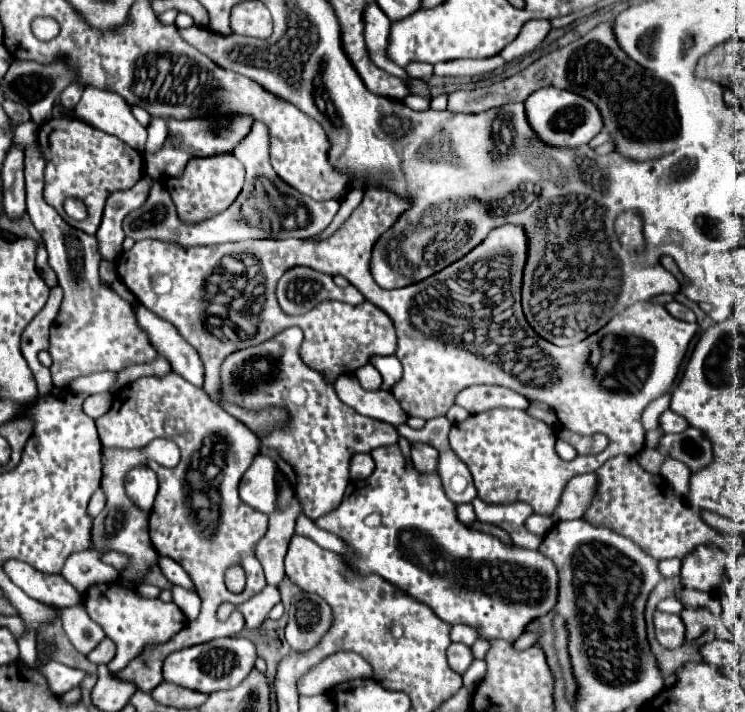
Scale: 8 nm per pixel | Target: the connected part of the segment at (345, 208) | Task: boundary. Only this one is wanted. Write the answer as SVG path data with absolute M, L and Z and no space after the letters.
M360 187L353 188L341 199L340 209L331 224L320 235L311 236L311 240L323 240L330 237L348 219L353 210L360 204L363 192Z

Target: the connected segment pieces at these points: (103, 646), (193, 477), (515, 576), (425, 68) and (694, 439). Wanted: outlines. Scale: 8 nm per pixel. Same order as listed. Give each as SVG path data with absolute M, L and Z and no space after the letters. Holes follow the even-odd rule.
M107 636L101 640L101 644L93 650L93 652L89 652L89 660L93 662L93 664L107 664L111 658L115 656L115 644L113 644L113 640L109 640Z
M171 372L163 378L141 377L129 386L123 386L115 394L111 410L95 422L103 446L117 446L117 434L121 434L121 444L125 448L139 448L139 436L141 446L145 446L153 438L173 436L171 440L177 440L177 430L181 430L181 462L171 470L159 466L157 462L149 462L149 468L157 474L159 480L159 492L149 516L149 534L155 550L161 556L169 556L183 566L183 570L193 580L203 606L197 620L191 620L185 628L181 628L181 632L173 636L173 640L157 644L149 650L145 648L147 656L137 656L137 660L127 664L127 668L123 668L121 672L111 672L113 678L133 680L133 684L137 684L137 690L143 692L151 692L157 684L163 682L163 660L171 652L191 646L189 638L193 638L193 644L201 644L213 638L239 634L243 630L241 612L235 610L227 622L219 622L215 618L217 606L221 602L231 602L239 606L267 586L261 562L255 558L255 544L265 536L268 517L241 502L237 486L241 476L245 474L245 468L249 468L257 454L257 436L249 432L249 428L255 432L265 432L267 426L271 428L271 424L279 426L279 422L285 420L285 414L281 410L265 410L261 414L253 414L231 404L225 406L225 410L213 404L203 388L193 386ZM205 464L224 464L224 467L221 471L221 468L205 468ZM221 473L222 480L219 478ZM217 484L220 484L220 496L217 496ZM215 500L221 502L219 508L215 508ZM235 564L239 564L247 574L247 586L239 594L229 592L225 586L225 572L229 566Z
M397 444L377 448L371 456L375 460L373 474L365 480L351 482L341 506L315 520L319 528L335 534L353 550L351 556L345 556L345 562L353 572L363 576L379 574L413 598L429 604L441 620L449 624L479 626L483 638L503 638L513 642L523 634L527 622L553 610L557 602L557 570L551 560L537 550L509 548L491 534L463 526L457 520L455 504L443 492L441 478L437 474L419 474L415 468L407 468Z
M411 62L405 66L407 74L413 76L413 78L421 78L421 80L427 80L433 76L433 66L427 64L427 62Z
M691 426L681 434L663 434L659 446L671 458L683 462L691 472L699 472L701 468L707 468L713 462L709 438L701 430Z

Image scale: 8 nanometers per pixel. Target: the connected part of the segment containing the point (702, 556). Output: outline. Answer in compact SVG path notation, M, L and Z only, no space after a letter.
M697 548L697 552L689 552L681 568L683 586L705 590L717 596L719 582L725 570L725 560L727 552L721 552L721 548Z

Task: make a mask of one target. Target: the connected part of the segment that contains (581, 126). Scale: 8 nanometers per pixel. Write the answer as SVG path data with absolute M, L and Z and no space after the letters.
M543 88L543 90L533 92L525 100L525 114L527 114L529 126L533 128L533 132L537 132L537 138L541 138L541 142L555 146L555 148L583 146L593 136L597 136L603 128L601 114L589 100L585 100L579 94L557 90L557 88Z

